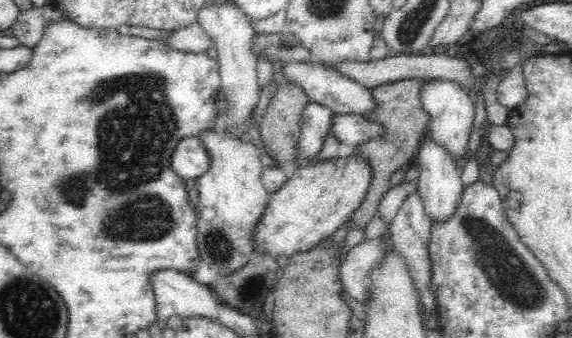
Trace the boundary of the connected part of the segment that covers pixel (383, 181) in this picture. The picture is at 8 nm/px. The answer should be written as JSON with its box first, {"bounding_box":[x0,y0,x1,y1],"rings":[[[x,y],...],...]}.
{"bounding_box":[345,79,429,230],"rings":[[[423,79],[399,80],[371,89],[371,97],[376,105],[376,110],[371,115],[363,116],[369,118],[369,121],[381,125],[383,127],[383,134],[381,136],[373,136],[367,142],[357,144],[351,153],[355,157],[363,157],[370,165],[372,180],[369,188],[367,188],[365,198],[361,200],[361,204],[345,220],[347,230],[363,230],[369,224],[378,210],[383,195],[393,186],[390,183],[391,176],[402,172],[407,167],[411,156],[415,154],[414,150],[417,150],[422,137],[427,134],[429,115],[425,113],[420,102],[420,89],[422,88],[421,84],[423,84],[423,81]]]}

